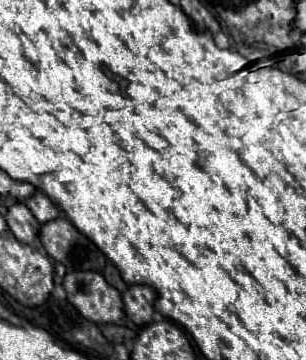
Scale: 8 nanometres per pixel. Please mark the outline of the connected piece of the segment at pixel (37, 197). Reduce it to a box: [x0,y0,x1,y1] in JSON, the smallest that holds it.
[24,192,60,224]

